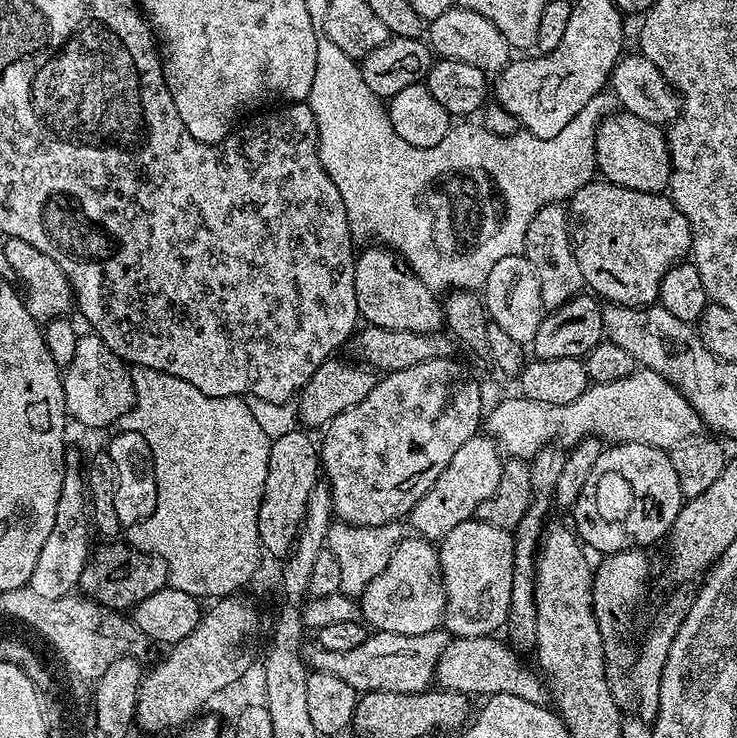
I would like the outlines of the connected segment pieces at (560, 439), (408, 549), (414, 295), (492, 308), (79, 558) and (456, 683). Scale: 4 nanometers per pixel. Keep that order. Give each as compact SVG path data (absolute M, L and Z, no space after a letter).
M640 366L637 367L636 371L631 372L626 378L621 380L615 380L609 384L594 384L589 383L588 389L583 392L576 401L572 404L543 404L542 402L534 402L533 400L527 400L523 394L516 394L513 400L504 400L501 404L496 404L492 408L492 413L487 413L486 416L486 428L488 424L488 429L486 429L487 435L490 436L501 449L509 457L515 458L517 460L522 460L525 462L531 461L533 456L538 454L538 450L552 446L573 446L580 443L581 440L586 440L592 437L599 438L601 441L607 442L609 445L614 444L645 444L646 446L654 446L655 448L662 448L665 450L671 450L676 447L677 444L682 443L684 440L689 440L691 436L697 435L698 432L698 417L696 412L690 406L690 402L684 395L682 395L673 384L666 378L662 378L662 374L658 374L654 370Z
M408 534L390 554L389 566L378 574L358 599L358 612L369 629L390 634L430 634L444 623L444 582L440 579L440 553L433 541L423 536Z
M387 246L365 248L368 249L356 256L354 270L354 294L361 317L374 328L410 330L414 334L441 331L445 327L444 309L437 293L430 291L405 267L401 257L393 249Z
M524 255L507 256L502 258L502 262L494 262L494 270L490 270L490 278L486 278L482 289L482 299L491 323L502 326L502 330L506 330L514 342L531 345L539 324L544 320L546 309L542 302L538 274Z
M72 446L65 447L64 450L64 477L62 478L62 494L58 498L58 510L54 514L54 526L50 529L50 535L47 536L45 544L42 546L42 551L38 554L38 562L34 566L34 574L30 574L30 578L27 582L27 587L32 588L35 593L42 594L43 597L47 598L62 598L63 596L68 596L77 591L80 579L82 578L82 570L86 565L88 565L88 557L90 555L90 547L88 548L88 528L90 532L90 497L88 494L88 486L86 483L86 472L82 467L82 460L80 464L80 452Z
M491 635L449 639L448 645L444 647L444 653L440 655L440 661L436 664L435 683L441 689L449 692L462 692L472 698L475 696L487 698L501 692L502 694L515 694L517 698L522 698L525 702L547 705L550 693L545 681L535 671L532 673L519 660L521 657L503 639L502 641L496 639L500 638Z

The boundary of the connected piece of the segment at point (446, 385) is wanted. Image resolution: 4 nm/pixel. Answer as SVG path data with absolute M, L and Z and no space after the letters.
M441 358L431 360L430 362L418 362L418 366L410 366L406 370L398 370L381 375L376 381L374 390L370 390L370 394L366 394L366 398L362 398L362 402L358 402L354 406L350 406L350 410L346 410L342 414L338 414L323 429L324 441L321 439L318 444L320 454L320 466L322 469L323 479L326 481L326 487L332 493L332 510L333 513L341 521L353 524L358 527L382 526L383 523L399 521L401 518L407 517L412 511L412 507L422 498L424 494L434 485L438 476L442 474L442 470L450 463L450 458L472 436L477 435L479 426L482 424L482 412L480 416L480 388L476 385L476 380L463 368L457 361L452 358Z

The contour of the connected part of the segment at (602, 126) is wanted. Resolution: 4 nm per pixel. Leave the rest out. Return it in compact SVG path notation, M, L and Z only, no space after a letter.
M623 110L604 117L596 129L596 166L609 184L663 193L672 183L672 159L665 129Z

